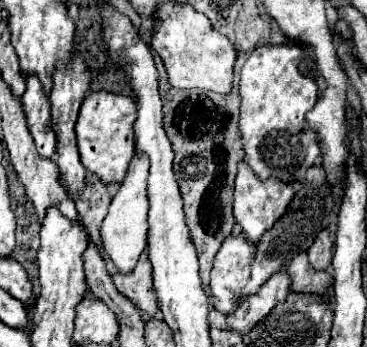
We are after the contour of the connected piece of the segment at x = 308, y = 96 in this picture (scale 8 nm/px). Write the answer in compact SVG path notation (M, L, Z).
M294 43L284 45L262 45L252 51L248 61L242 67L240 73L240 141L244 151L244 161L252 167L258 179L278 179L282 183L298 183L306 177L306 169L316 165L320 161L320 149L316 143L316 135L308 129L304 115L314 107L318 99L316 83L310 77L304 77L298 71L298 65L306 59L306 51Z

